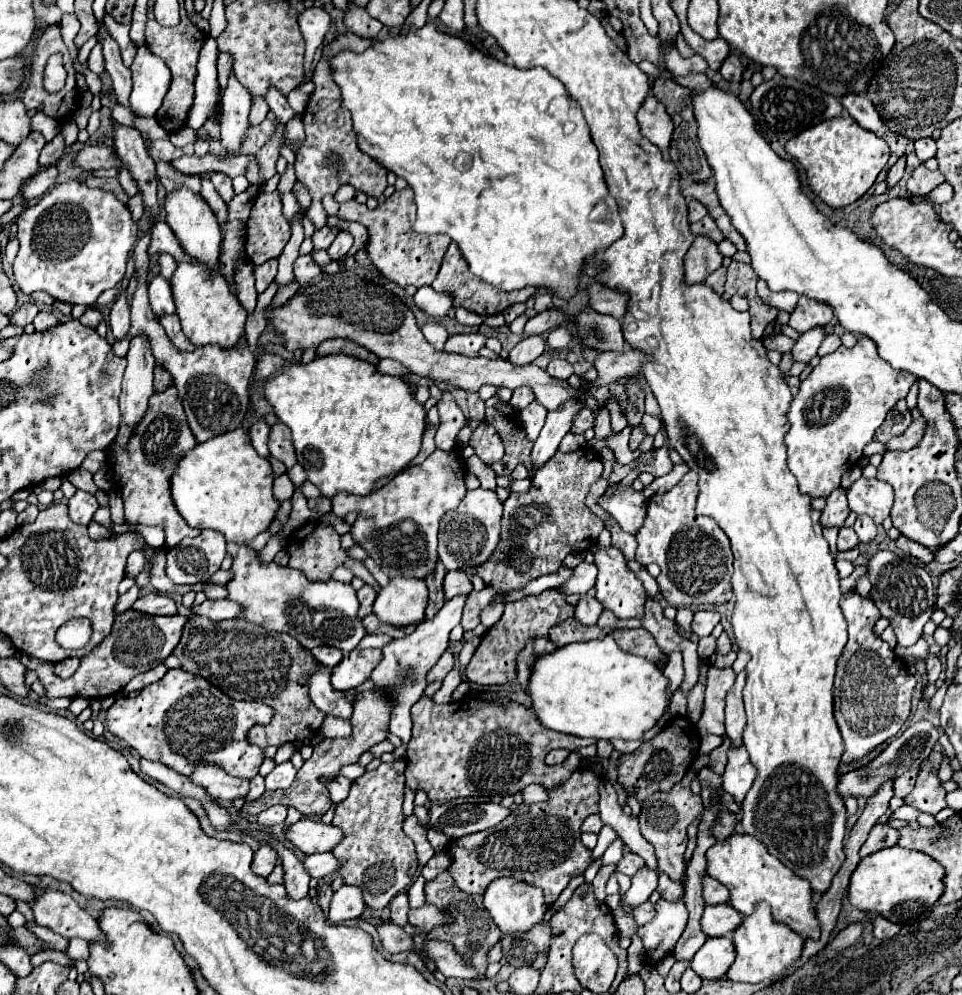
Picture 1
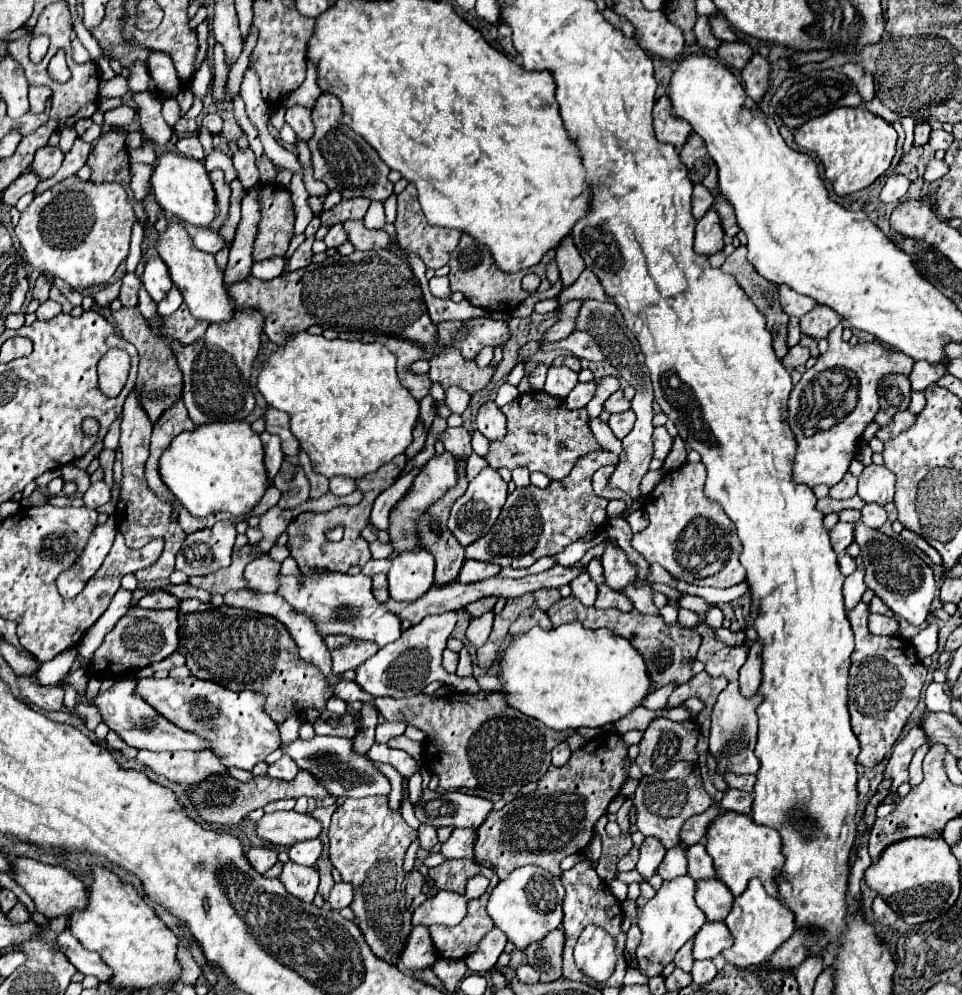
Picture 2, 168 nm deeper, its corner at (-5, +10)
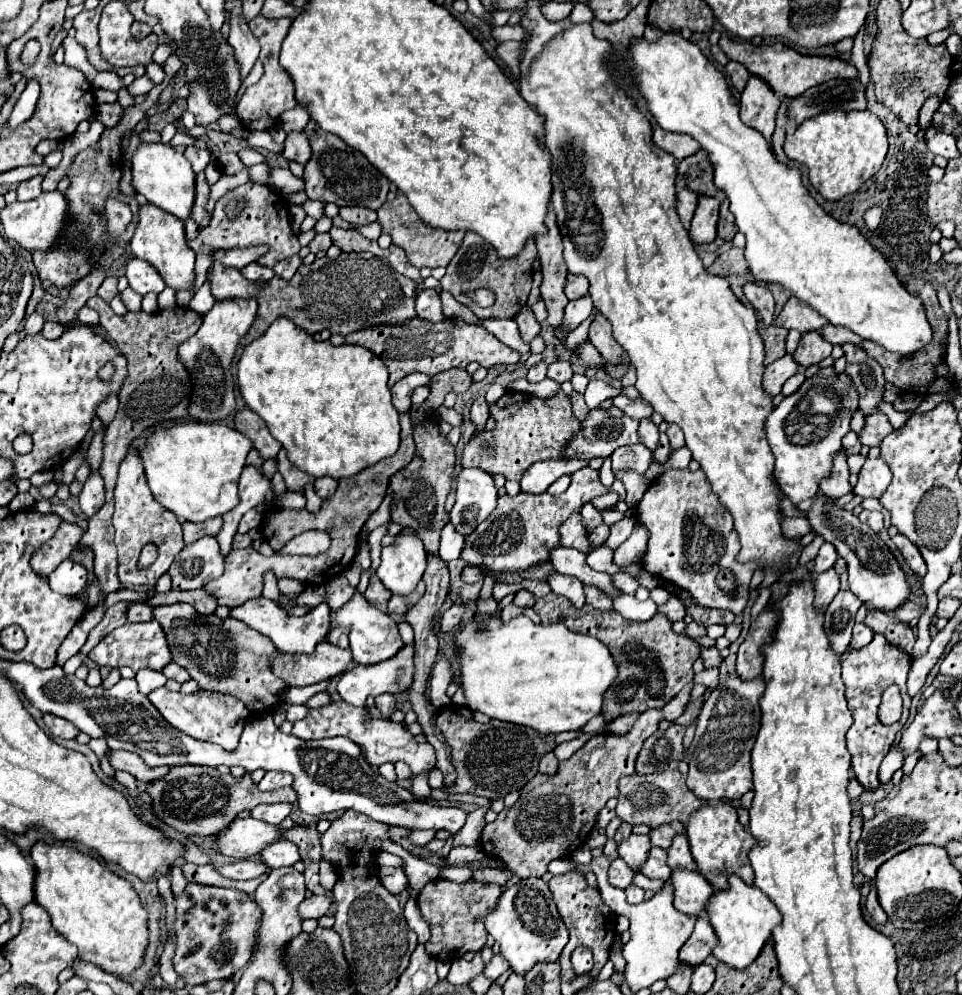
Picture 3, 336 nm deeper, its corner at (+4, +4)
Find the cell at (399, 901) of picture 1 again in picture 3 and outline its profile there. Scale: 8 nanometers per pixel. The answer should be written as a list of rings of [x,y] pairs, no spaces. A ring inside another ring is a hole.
[[[381,867],[381,883],[393,893],[399,895],[401,891],[407,889],[407,875],[403,873],[403,869],[395,869],[395,867]]]

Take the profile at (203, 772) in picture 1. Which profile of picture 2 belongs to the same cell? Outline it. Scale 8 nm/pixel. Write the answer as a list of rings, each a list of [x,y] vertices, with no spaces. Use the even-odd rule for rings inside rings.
[[[138,751],[136,761],[146,765],[158,775],[166,779],[192,787],[204,781],[210,773],[226,773],[226,767],[220,759],[210,751],[178,751],[178,753],[152,753],[152,751]]]

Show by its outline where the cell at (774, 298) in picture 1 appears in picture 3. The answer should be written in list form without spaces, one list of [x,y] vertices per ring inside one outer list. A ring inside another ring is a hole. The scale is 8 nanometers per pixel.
[[[789,297],[775,323],[785,329],[797,329],[799,333],[807,333],[807,331],[823,329],[825,317],[821,317],[813,309],[807,309],[807,305],[801,305],[795,297]]]

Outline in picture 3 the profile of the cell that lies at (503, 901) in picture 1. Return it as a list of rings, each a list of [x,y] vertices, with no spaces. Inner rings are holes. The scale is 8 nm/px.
[[[535,877],[521,879],[501,893],[497,905],[485,915],[485,929],[499,943],[501,955],[509,961],[511,969],[521,975],[539,961],[557,961],[569,939],[567,927],[555,909],[553,893],[543,879]]]

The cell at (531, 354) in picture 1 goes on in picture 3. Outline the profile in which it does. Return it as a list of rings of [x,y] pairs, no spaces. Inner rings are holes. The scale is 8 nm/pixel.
[[[581,297],[581,299],[577,299],[577,301],[569,301],[569,305],[565,307],[561,331],[563,331],[563,333],[573,331],[573,329],[575,329],[581,321],[585,321],[591,313],[593,313],[591,297]]]

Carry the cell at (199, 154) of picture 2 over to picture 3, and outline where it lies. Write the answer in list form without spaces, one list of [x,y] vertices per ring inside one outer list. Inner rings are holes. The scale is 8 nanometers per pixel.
[[[189,145],[189,147],[185,149],[185,157],[193,163],[193,171],[195,171],[195,173],[203,171],[203,169],[207,167],[207,163],[209,163],[209,151],[207,151],[207,149],[197,149],[197,147],[193,147],[193,145]]]

